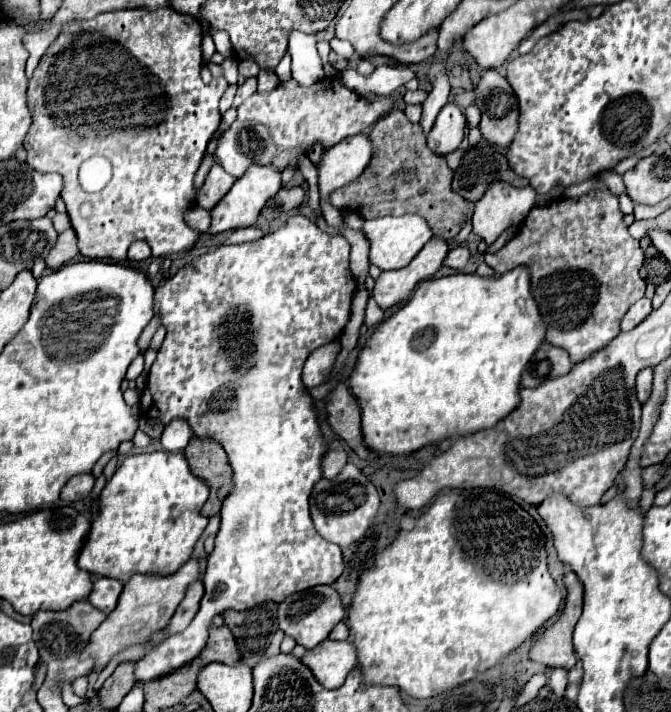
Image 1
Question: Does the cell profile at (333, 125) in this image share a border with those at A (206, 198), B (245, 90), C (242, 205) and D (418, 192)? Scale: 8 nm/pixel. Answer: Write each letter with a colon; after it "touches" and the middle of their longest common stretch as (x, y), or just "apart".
A: touches (226, 170)
B: touches (245, 99)
C: touches (260, 165)
D: touches (381, 118)

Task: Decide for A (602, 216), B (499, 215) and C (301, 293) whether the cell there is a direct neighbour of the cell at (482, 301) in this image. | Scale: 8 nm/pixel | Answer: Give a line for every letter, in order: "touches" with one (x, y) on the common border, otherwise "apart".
A: touches (532, 294)
B: apart
C: apart

